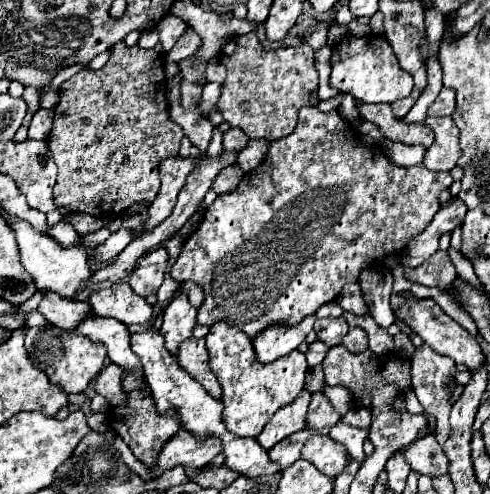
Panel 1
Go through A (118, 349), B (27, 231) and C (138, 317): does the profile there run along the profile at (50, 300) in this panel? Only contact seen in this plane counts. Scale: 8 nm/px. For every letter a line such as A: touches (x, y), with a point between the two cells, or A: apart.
A: touches (82, 323)
B: touches (58, 294)
C: touches (90, 305)

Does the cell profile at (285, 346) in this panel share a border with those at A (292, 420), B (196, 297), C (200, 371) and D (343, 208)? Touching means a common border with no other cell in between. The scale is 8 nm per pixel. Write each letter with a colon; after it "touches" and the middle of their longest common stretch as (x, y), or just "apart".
A: apart
B: apart
C: apart
D: touches (283, 321)

